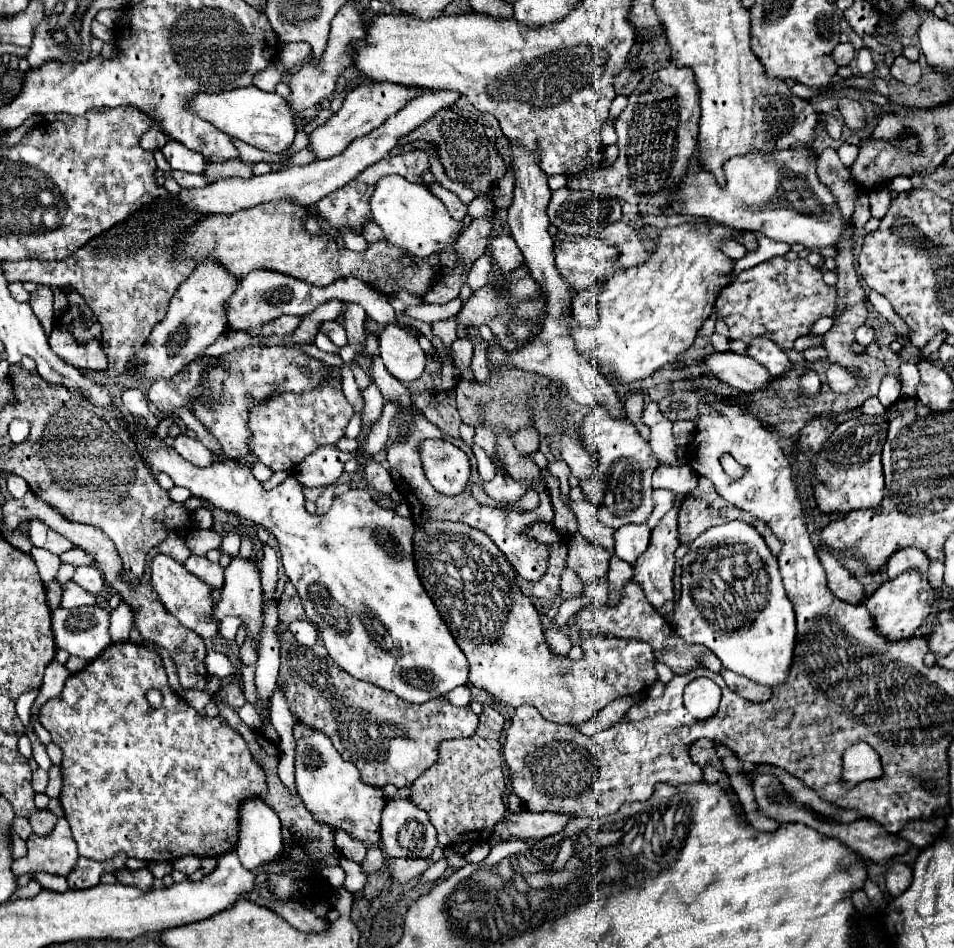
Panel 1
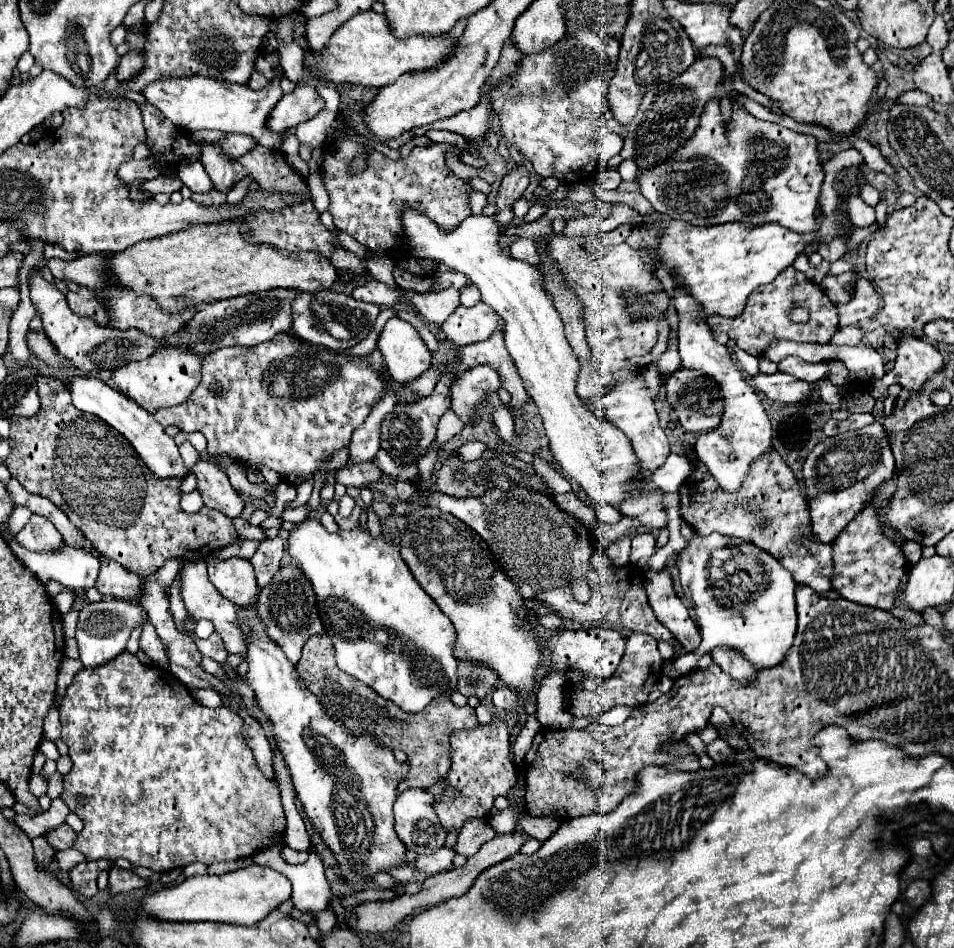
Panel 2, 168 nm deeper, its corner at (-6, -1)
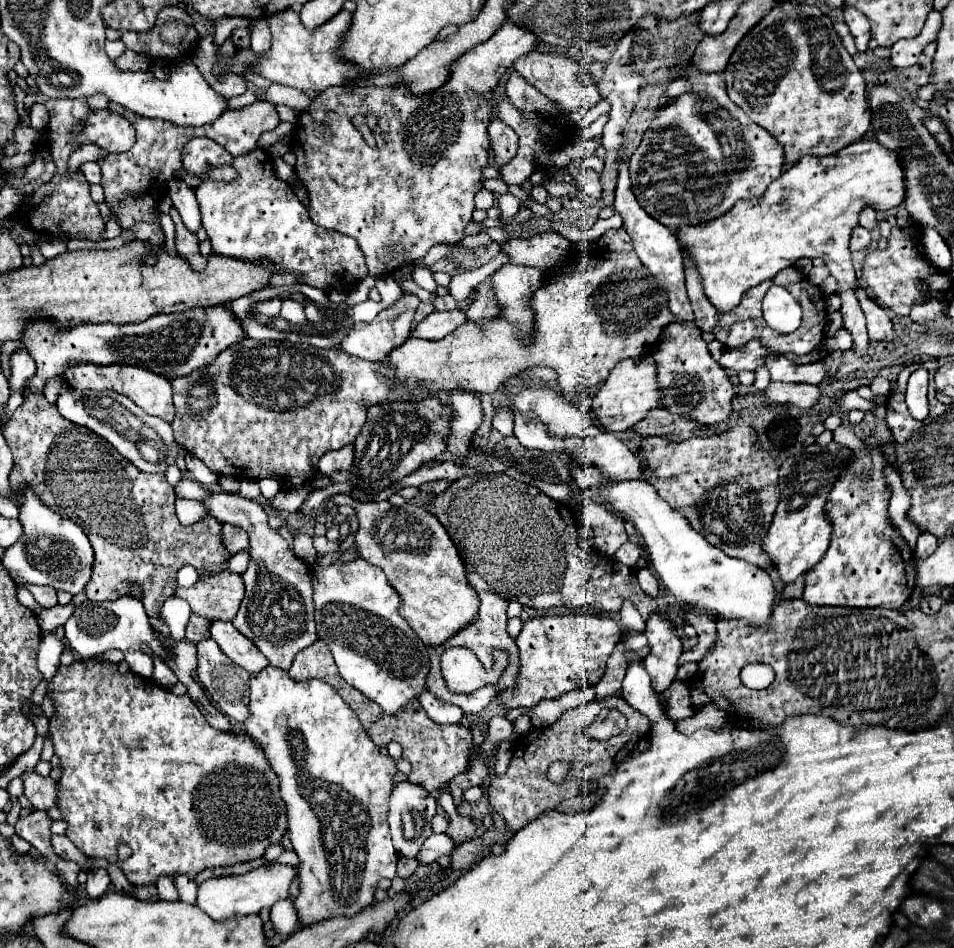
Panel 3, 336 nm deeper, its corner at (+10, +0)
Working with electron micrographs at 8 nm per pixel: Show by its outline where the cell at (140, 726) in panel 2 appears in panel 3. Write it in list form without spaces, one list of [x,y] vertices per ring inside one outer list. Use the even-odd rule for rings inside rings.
[[[82,660],[82,662],[74,662],[74,664],[70,664],[70,666],[60,666],[58,672],[56,672],[56,676],[52,678],[52,682],[50,682],[50,686],[48,686],[48,696],[50,696],[52,704],[54,704],[54,716],[50,718],[50,732],[48,732],[48,736],[52,738],[54,754],[60,758],[60,770],[62,770],[62,776],[60,776],[60,780],[58,780],[58,786],[56,786],[56,788],[58,788],[56,808],[62,812],[62,820],[68,824],[66,836],[68,836],[68,838],[74,842],[74,846],[80,848],[86,856],[90,856],[90,858],[94,858],[94,856],[98,856],[98,858],[106,858],[108,862],[118,862],[116,850],[118,850],[120,844],[130,846],[130,848],[132,848],[132,856],[130,856],[128,860],[124,860],[124,862],[118,862],[118,864],[120,864],[122,872],[126,874],[126,878],[128,878],[134,886],[156,884],[158,876],[162,876],[162,874],[168,874],[168,876],[174,876],[174,874],[188,874],[188,876],[194,876],[194,874],[198,874],[198,872],[204,870],[204,868],[212,868],[212,866],[232,866],[232,864],[236,864],[236,862],[250,862],[250,860],[256,860],[256,858],[264,856],[264,850],[266,850],[268,844],[274,844],[274,842],[280,842],[280,840],[282,840],[282,836],[284,836],[284,832],[286,832],[286,826],[288,826],[288,824],[286,824],[286,808],[284,808],[284,800],[280,800],[276,774],[268,768],[268,760],[266,760],[264,752],[262,752],[262,750],[260,750],[260,748],[258,748],[258,746],[256,746],[256,744],[254,744],[246,734],[214,730],[214,728],[206,722],[206,716],[204,716],[204,714],[198,710],[198,706],[190,700],[190,696],[176,696],[176,694],[172,694],[170,690],[156,686],[152,680],[144,680],[144,678],[132,674],[132,672],[126,672],[126,674],[122,676],[122,674],[118,672],[116,664],[108,664],[108,662],[104,662],[104,660]]]

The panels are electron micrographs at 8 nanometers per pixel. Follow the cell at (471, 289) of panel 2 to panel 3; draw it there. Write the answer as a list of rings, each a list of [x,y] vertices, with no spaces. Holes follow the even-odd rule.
[[[500,252],[494,260],[490,260],[490,262],[484,264],[484,266],[480,266],[480,268],[476,268],[476,270],[470,270],[470,272],[462,272],[462,274],[452,276],[450,286],[448,286],[450,296],[452,296],[456,302],[466,300],[466,298],[472,294],[472,290],[474,290],[480,282],[484,282],[484,280],[488,278],[488,274],[492,274],[496,268],[500,268],[500,264],[506,264],[506,262],[508,262],[508,256],[504,256],[504,254]]]

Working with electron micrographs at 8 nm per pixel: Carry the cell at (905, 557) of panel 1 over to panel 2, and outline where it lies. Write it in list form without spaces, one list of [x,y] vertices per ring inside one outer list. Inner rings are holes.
[[[908,541],[908,543],[904,543],[904,553],[906,553],[906,557],[908,557],[908,563],[910,565],[916,565],[918,561],[920,561],[920,553],[922,553],[922,545],[916,545],[916,541]]]

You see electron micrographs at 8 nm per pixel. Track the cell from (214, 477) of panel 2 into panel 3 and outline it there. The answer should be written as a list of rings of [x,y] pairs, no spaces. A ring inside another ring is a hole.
[[[208,492],[202,504],[216,520],[238,524],[250,532],[250,566],[242,574],[246,596],[232,622],[256,644],[272,666],[288,670],[294,656],[318,640],[314,628],[310,568],[292,552],[288,542],[276,530],[268,528],[268,514],[258,502],[242,498],[240,494]]]

